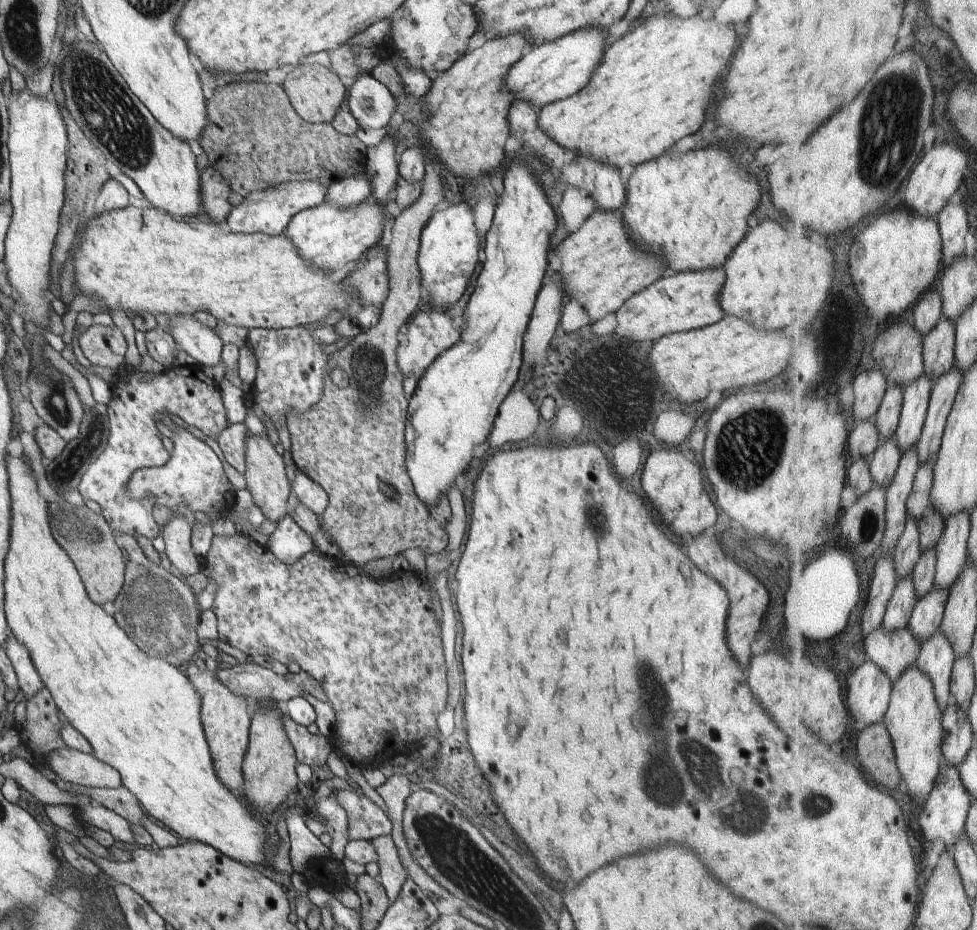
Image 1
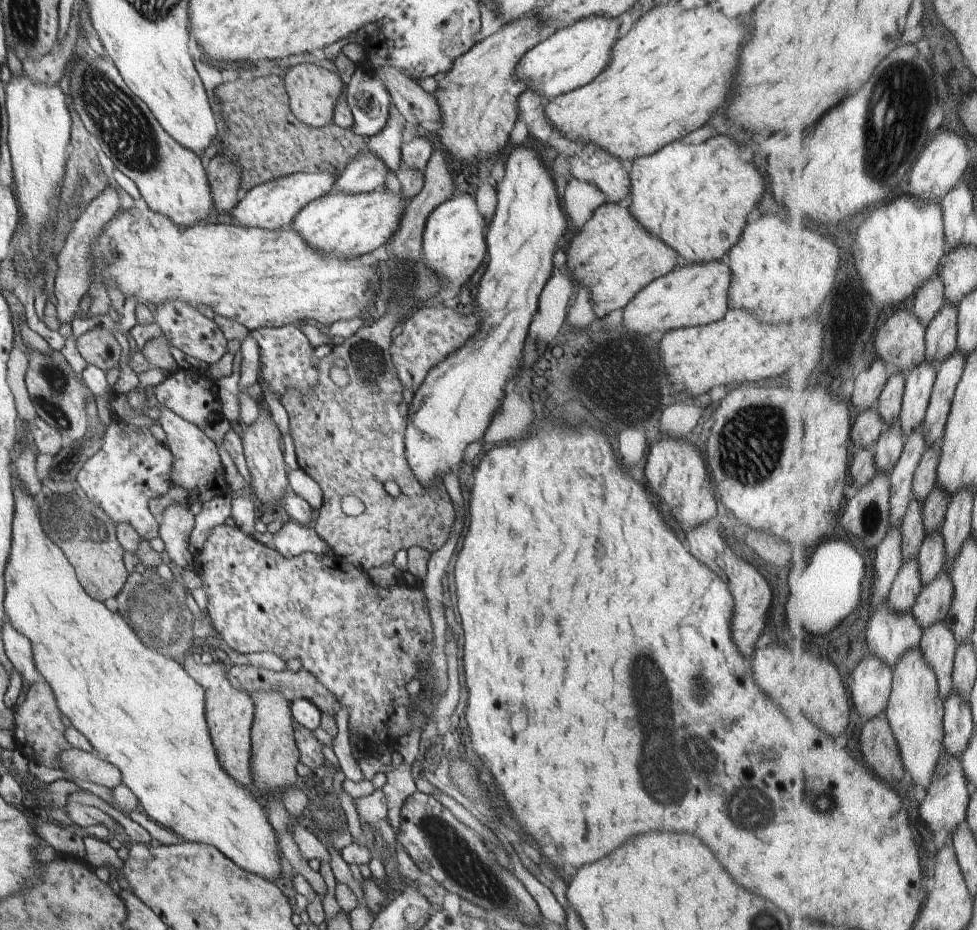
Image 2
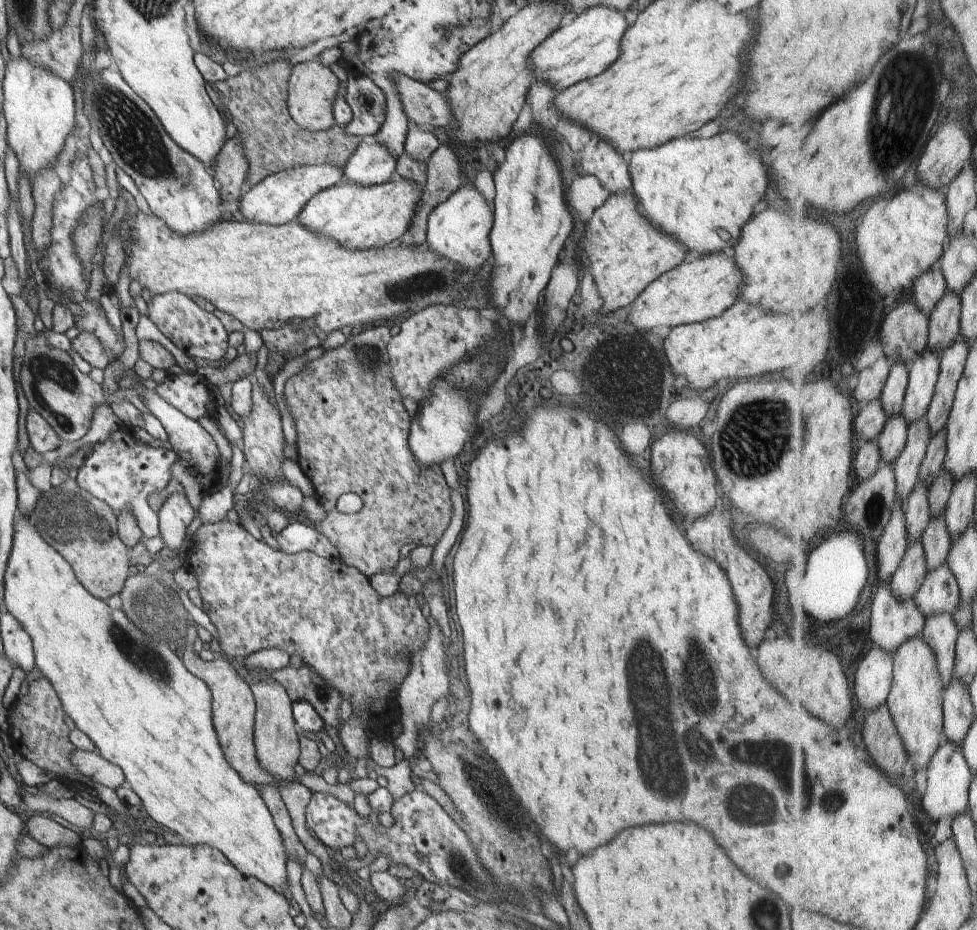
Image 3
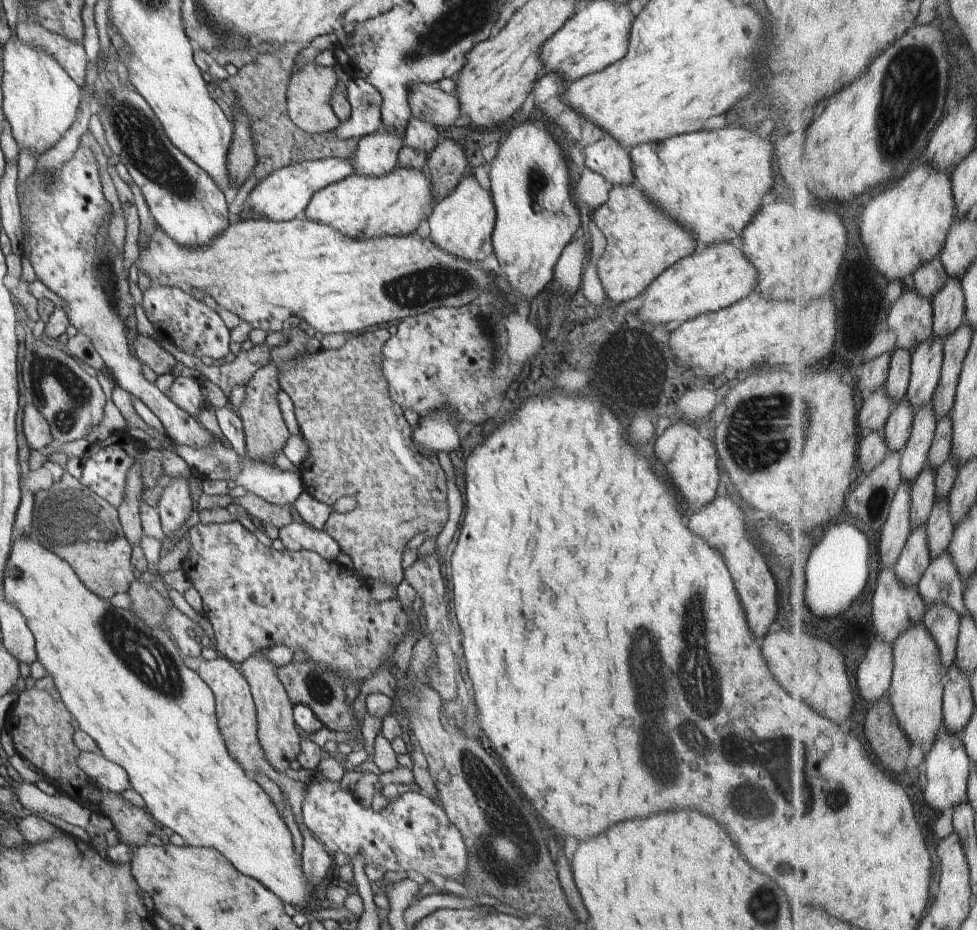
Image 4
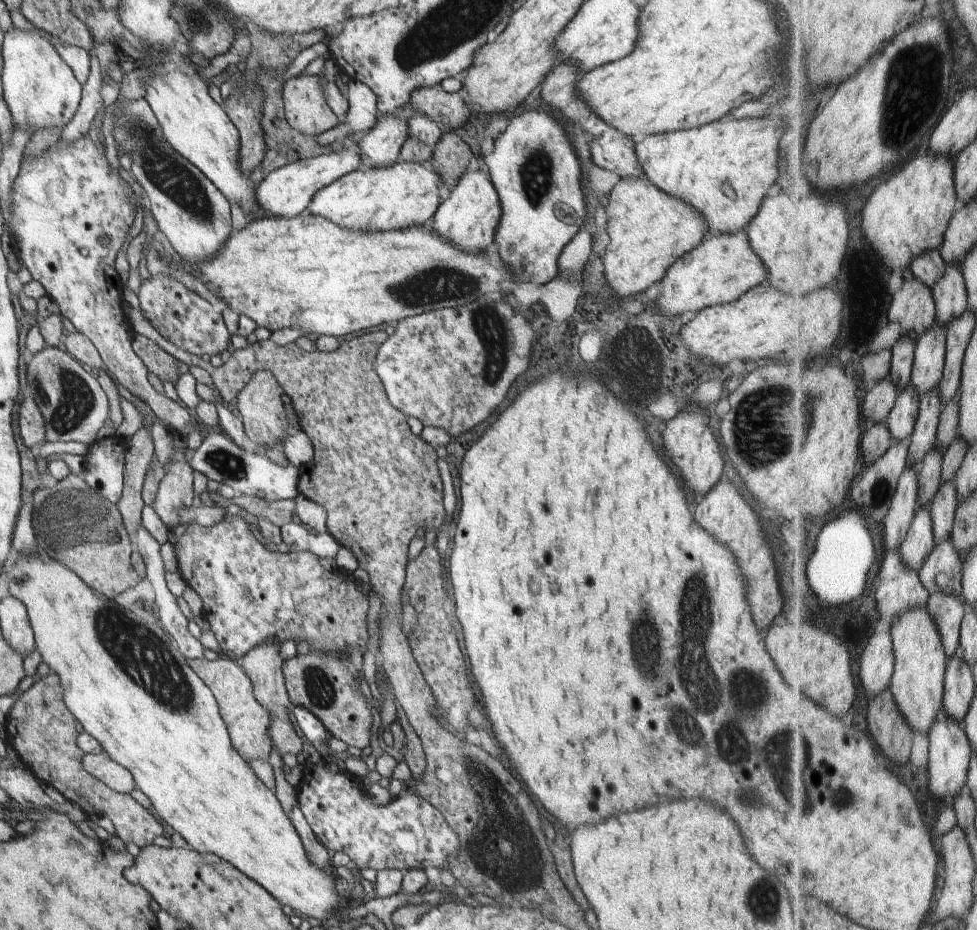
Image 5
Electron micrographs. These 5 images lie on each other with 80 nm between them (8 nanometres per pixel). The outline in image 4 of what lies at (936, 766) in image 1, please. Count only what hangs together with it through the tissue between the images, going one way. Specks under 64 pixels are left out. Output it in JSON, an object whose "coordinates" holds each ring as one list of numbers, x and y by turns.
{"coordinates":[[925,622,904,633,894,647,897,656,896,677,889,695,899,721,914,746,925,747,930,756,937,742,948,731,945,724,945,694,951,679,949,670,943,662,941,647]]}

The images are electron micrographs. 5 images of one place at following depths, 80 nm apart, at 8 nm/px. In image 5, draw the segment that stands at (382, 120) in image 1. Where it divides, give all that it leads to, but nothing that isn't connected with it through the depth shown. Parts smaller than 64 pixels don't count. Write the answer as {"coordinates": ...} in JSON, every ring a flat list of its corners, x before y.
{"coordinates":[[351,79,348,84,349,110,346,122,316,136,318,146,334,147,349,137,362,136,378,121,376,94,362,82]]}

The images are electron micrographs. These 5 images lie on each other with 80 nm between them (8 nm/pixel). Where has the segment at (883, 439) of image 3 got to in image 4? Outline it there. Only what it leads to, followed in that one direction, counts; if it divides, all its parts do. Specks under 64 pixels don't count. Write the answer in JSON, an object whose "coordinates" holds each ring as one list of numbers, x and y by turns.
{"coordinates":[[908,402,898,404,888,424,884,428,884,435,893,454,904,452,913,436,916,409]]}

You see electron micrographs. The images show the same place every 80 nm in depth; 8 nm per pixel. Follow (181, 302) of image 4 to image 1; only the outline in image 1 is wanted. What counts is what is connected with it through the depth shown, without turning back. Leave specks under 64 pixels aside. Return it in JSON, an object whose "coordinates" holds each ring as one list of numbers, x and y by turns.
{"coordinates":[[173,315,170,330,179,350,197,360,198,366,218,366,221,363,222,339,193,315]]}

